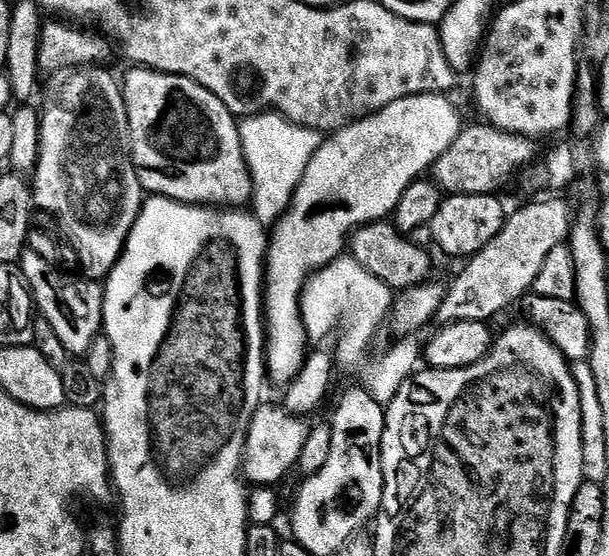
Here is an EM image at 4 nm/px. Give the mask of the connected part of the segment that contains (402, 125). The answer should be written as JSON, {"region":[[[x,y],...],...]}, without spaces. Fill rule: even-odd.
{"region":[[[421,93],[415,97],[396,99],[380,112],[363,121],[331,133],[319,145],[311,159],[304,179],[296,187],[290,207],[273,226],[268,237],[266,251],[266,279],[264,282],[264,324],[266,327],[266,372],[269,380],[285,387],[296,379],[308,356],[306,324],[302,321],[302,290],[308,278],[325,265],[347,252],[350,234],[361,225],[371,225],[393,214],[400,203],[400,195],[408,191],[413,181],[419,180],[425,171],[433,170],[435,163],[452,147],[464,120],[458,114],[451,98],[436,93]]]}

